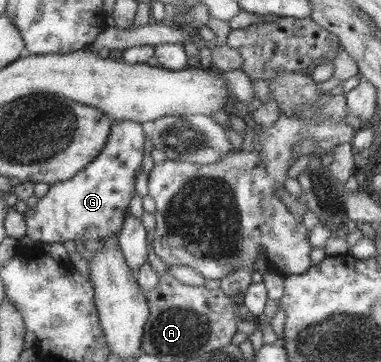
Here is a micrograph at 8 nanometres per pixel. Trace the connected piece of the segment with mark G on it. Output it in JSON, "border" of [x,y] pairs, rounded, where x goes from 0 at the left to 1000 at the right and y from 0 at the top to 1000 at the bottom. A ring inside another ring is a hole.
{"border":[[[302,329],[286,351],[276,401],[260,428],[234,445],[192,489],[129,508],[126,525],[87,569],[71,569],[60,610],[68,652],[108,671],[291,655],[318,633],[336,588],[339,550],[352,536],[354,483],[375,439],[383,354],[344,331]]]}

